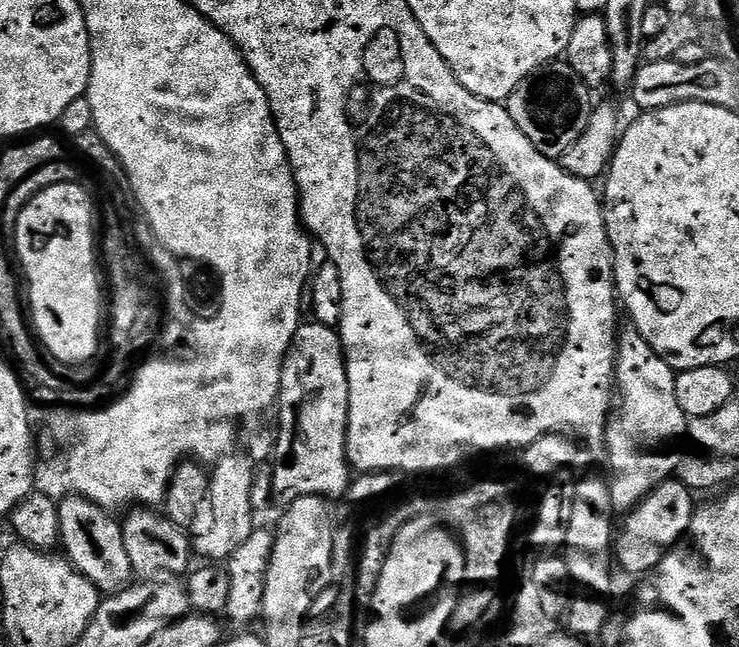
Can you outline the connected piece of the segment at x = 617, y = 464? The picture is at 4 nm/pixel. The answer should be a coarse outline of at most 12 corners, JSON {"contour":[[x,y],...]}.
{"contour":[[616,337],[612,511],[673,479],[689,439],[676,369]]}

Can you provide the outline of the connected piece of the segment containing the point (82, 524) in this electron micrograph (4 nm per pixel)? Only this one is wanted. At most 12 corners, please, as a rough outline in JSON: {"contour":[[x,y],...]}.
{"contour":[[59,501],[63,555],[101,594],[133,583],[121,521]]}

